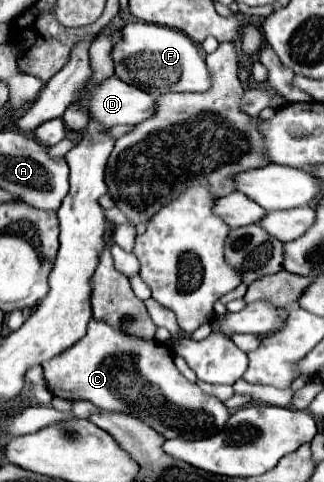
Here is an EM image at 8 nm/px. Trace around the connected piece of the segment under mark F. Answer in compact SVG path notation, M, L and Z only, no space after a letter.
M129 23L121 29L121 41L113 45L111 59L115 63L115 75L131 83L137 89L143 89L147 93L167 93L167 91L207 91L209 87L209 73L205 67L205 59L199 51L199 47L187 39L187 35L179 31L171 31L169 27L155 27L149 23Z

